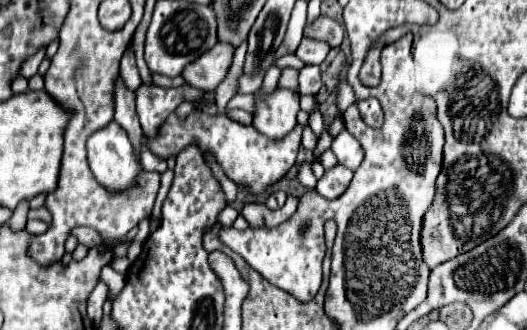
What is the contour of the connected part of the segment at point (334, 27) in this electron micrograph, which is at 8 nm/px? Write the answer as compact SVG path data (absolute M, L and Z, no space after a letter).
M319 16L315 22L307 22L303 28L305 38L329 38L331 46L341 46L343 34L343 26L339 26L335 20L327 16Z

